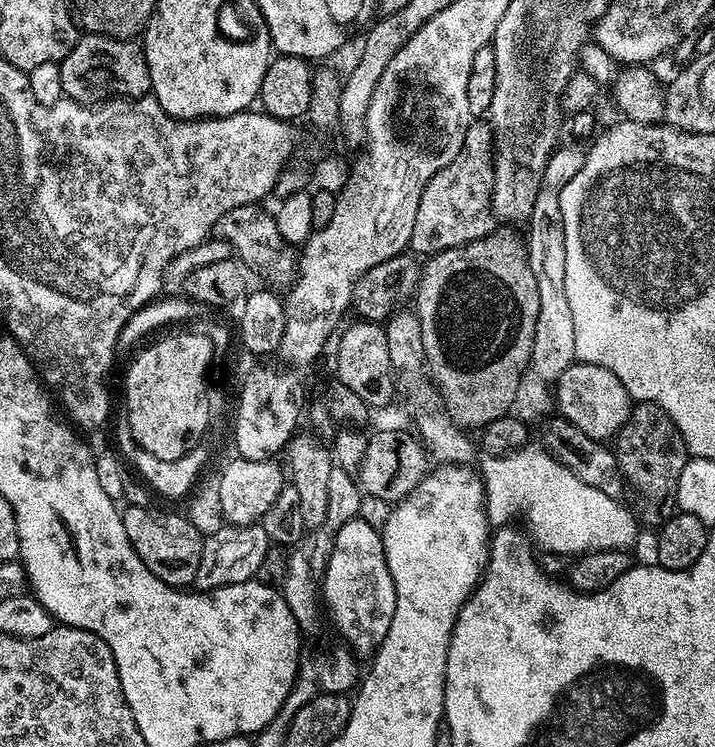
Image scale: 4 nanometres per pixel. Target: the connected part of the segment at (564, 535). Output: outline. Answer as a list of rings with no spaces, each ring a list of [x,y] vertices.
[[[527,446],[504,456],[485,455],[483,459],[484,506],[493,529],[511,525],[516,515],[524,516],[523,527],[537,549],[569,558],[585,552],[635,549],[637,517],[633,513],[631,516],[619,499],[588,488],[565,471],[545,447]]]

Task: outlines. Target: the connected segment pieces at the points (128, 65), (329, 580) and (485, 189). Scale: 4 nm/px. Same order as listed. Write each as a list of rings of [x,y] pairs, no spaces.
[[[81,35],[59,65],[63,95],[79,104],[96,106],[113,98],[147,96],[152,91],[144,49],[135,39],[115,40],[109,36]]]
[[[359,518],[346,522],[334,538],[334,550],[322,577],[322,604],[326,616],[340,631],[345,645],[357,657],[371,657],[380,647],[394,618],[394,582],[384,557],[381,529],[366,526]]]
[[[473,122],[468,125],[462,150],[430,182],[426,182],[426,190],[422,190],[422,198],[418,202],[418,214],[414,214],[414,230],[412,231],[411,251],[417,257],[436,256],[442,250],[457,248],[475,240],[481,240],[494,228],[492,215],[492,130],[487,123]]]

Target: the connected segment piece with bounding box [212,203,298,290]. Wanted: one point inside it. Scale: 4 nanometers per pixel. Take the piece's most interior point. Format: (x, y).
(252, 233)

